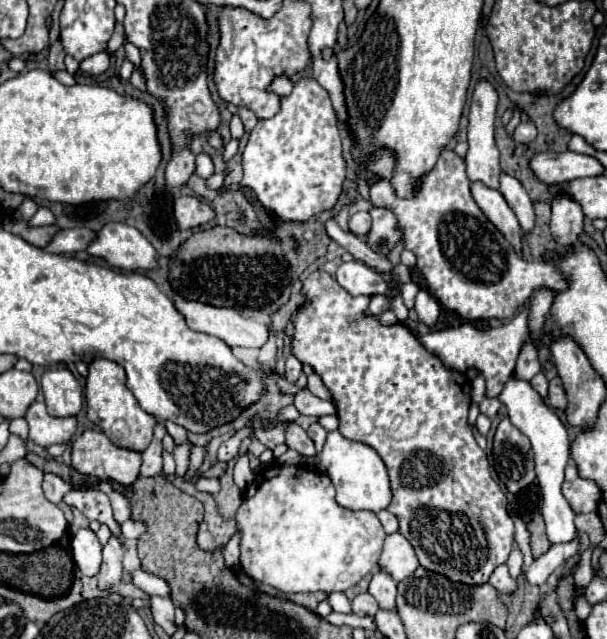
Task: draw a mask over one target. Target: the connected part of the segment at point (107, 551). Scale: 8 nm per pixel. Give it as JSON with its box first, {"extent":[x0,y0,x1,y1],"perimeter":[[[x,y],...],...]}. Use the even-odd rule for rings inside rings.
{"extent":[96,537,124,591],"perimeter":[[[110,537],[110,541],[102,549],[102,553],[104,553],[102,569],[96,577],[98,577],[98,589],[106,591],[106,589],[112,589],[114,585],[118,585],[122,581],[122,575],[124,575],[124,569],[122,569],[124,547],[120,545],[120,541],[116,537]]]}

